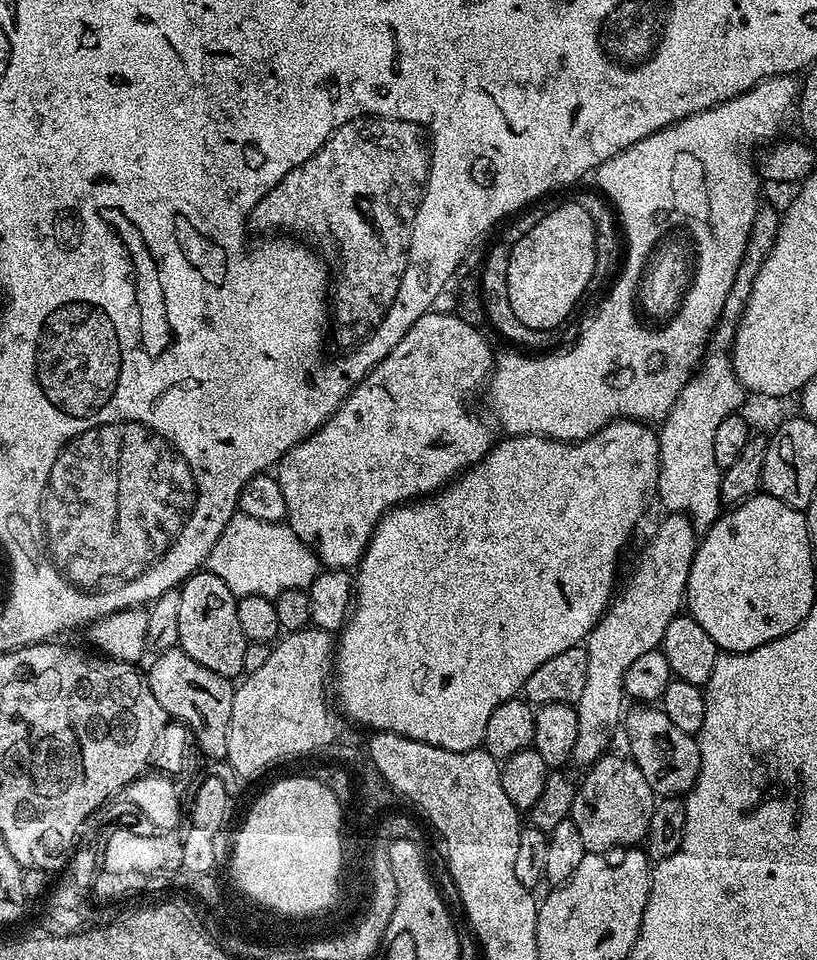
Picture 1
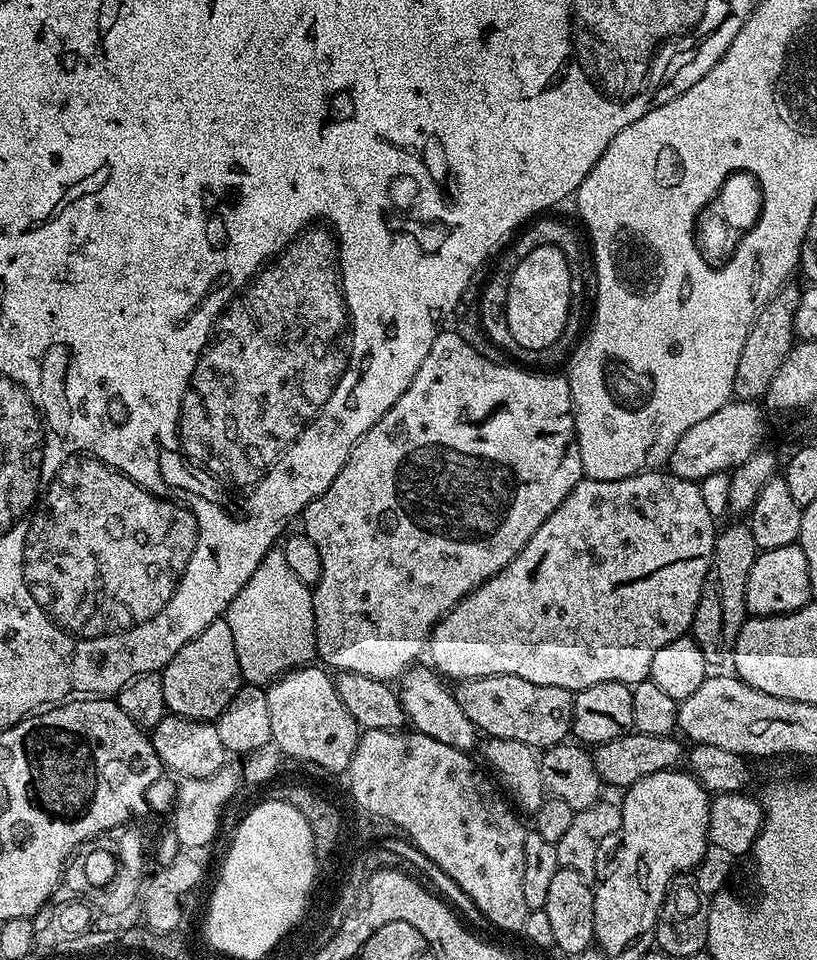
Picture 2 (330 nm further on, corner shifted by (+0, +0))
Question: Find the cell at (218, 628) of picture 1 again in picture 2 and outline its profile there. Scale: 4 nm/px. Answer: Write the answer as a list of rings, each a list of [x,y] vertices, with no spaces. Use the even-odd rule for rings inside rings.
[[[227,619],[210,622],[210,626],[206,626],[198,638],[186,642],[186,646],[182,646],[182,650],[170,658],[159,677],[164,707],[171,715],[187,720],[219,720],[222,710],[230,706],[230,698],[234,698],[242,683],[238,650],[234,650],[234,634],[230,634]]]

